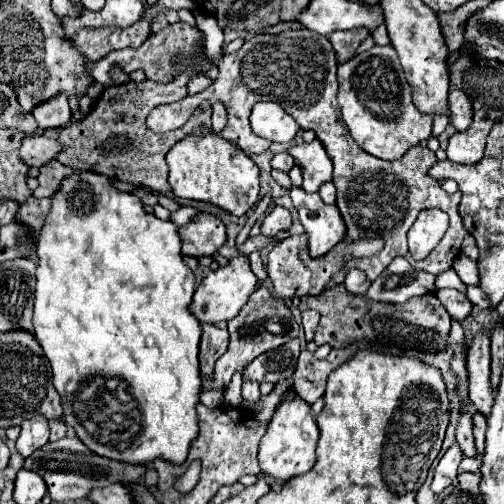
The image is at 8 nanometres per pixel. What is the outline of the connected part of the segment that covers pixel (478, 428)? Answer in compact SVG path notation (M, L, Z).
M475 411L473 413L473 435L474 438L476 438L476 448L478 448L480 454L482 454L482 450L484 450L484 434L486 428L486 418L478 411Z

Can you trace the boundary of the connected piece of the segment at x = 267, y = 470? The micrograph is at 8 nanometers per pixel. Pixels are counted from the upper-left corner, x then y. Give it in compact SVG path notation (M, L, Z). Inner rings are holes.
M296 396L294 400L282 402L276 408L276 412L270 420L270 426L258 444L258 464L260 464L262 472L276 480L282 480L282 482L308 472L316 464L314 452L316 452L318 436L320 436L320 432L318 432L318 424L316 424L316 416L312 414L310 404L306 404L300 396Z

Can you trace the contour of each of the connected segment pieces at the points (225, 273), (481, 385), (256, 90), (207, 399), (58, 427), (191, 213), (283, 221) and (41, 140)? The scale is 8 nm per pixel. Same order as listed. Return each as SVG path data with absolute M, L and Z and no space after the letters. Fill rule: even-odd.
M232 256L228 260L228 266L222 266L214 272L208 272L202 284L194 292L194 302L192 302L192 312L202 324L216 324L222 320L232 320L238 316L250 294L258 288L258 278L252 272L250 266L250 256Z
M478 332L466 350L468 370L468 396L474 406L488 416L494 406L494 390L490 384L490 338Z
M284 30L278 34L258 34L246 40L240 50L222 56L222 60L218 62L218 78L206 90L194 96L186 96L180 102L154 108L146 124L152 132L170 132L184 126L192 116L192 112L204 100L208 100L210 104L222 102L228 112L228 122L220 132L220 136L236 144L244 154L252 156L252 154L266 152L270 142L252 132L248 122L250 108L262 100L278 102L298 122L302 130L316 132L316 138L324 144L334 164L332 182L336 186L336 206L346 224L346 240L362 240L374 236L384 240L384 248L378 256L370 256L370 260L346 260L346 268L334 274L334 280L330 280L326 290L342 284L346 272L352 268L360 268L368 274L370 280L376 280L376 276L380 276L396 256L404 256L410 260L412 256L406 246L406 232L414 224L416 216L426 208L440 208L442 212L446 212L450 216L450 226L444 238L440 240L440 244L430 252L426 260L416 262L412 258L410 262L414 268L432 274L450 270L454 258L460 254L460 244L466 236L466 228L458 214L460 192L446 194L434 178L426 176L428 168L436 162L434 152L428 146L414 146L410 148L410 152L406 152L406 156L394 162L374 158L364 150L360 150L338 112L336 68L338 62L336 62L334 48L330 40L322 34L310 30Z
M220 390L203 391L200 395L200 402L210 408L216 408L223 404L223 392Z
M50 420L50 442L56 442L66 436L66 426L62 420Z
M178 208L176 212L170 214L170 220L180 226L180 224L188 224L196 214L198 214L196 208Z
M276 206L276 208L264 218L264 222L262 222L260 228L262 228L262 234L264 234L264 236L276 236L278 232L288 230L290 224L292 224L290 212L288 212L286 208L282 208L282 206Z
M28 136L22 142L20 148L20 156L28 166L42 166L48 164L50 160L56 160L60 150L60 142L54 138L46 138L46 136Z

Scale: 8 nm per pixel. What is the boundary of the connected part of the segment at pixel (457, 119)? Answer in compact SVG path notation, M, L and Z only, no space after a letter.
M452 90L450 92L450 98L448 98L448 106L450 106L450 124L462 132L470 126L472 122L472 108L470 108L470 98L462 92L462 90Z

